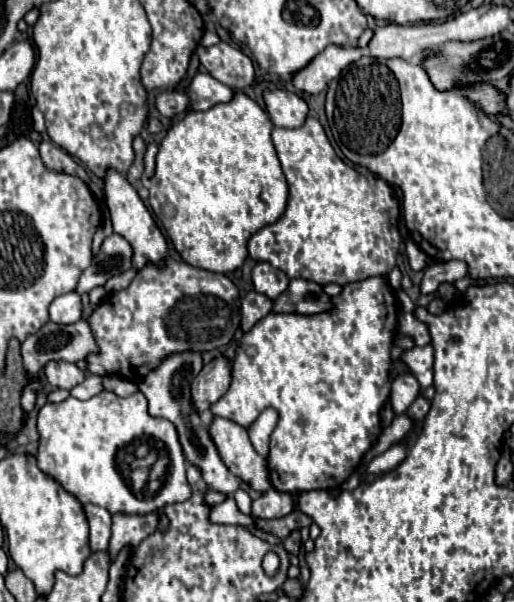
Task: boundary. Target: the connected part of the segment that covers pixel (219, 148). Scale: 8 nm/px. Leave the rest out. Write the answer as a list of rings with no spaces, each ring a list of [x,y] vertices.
[[[236,92],[232,102],[216,104],[206,112],[192,110],[168,130],[156,156],[154,176],[144,180],[144,186],[150,192],[154,214],[184,262],[208,272],[234,272],[248,256],[250,236],[284,214],[288,184],[270,138],[272,128],[268,114],[254,100]]]

